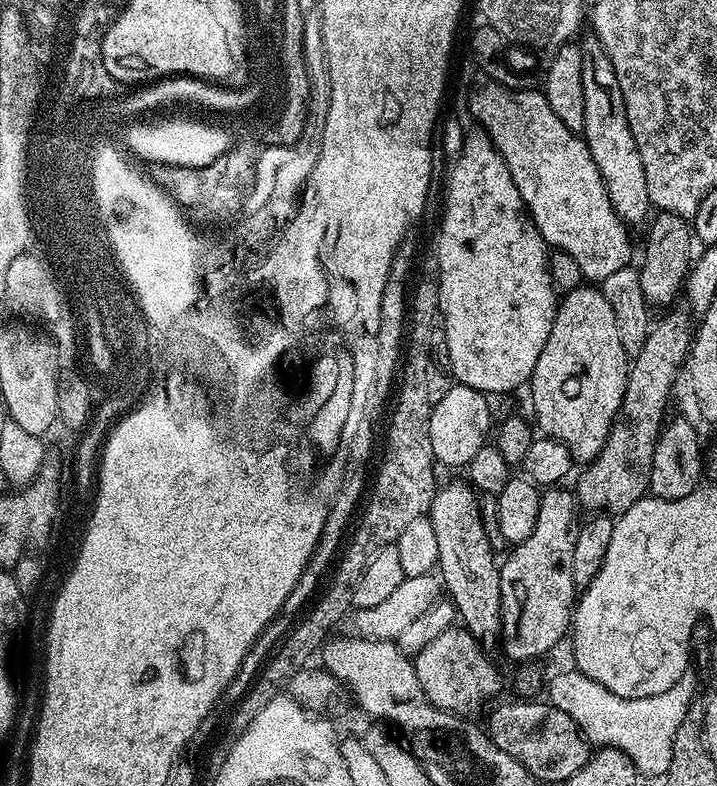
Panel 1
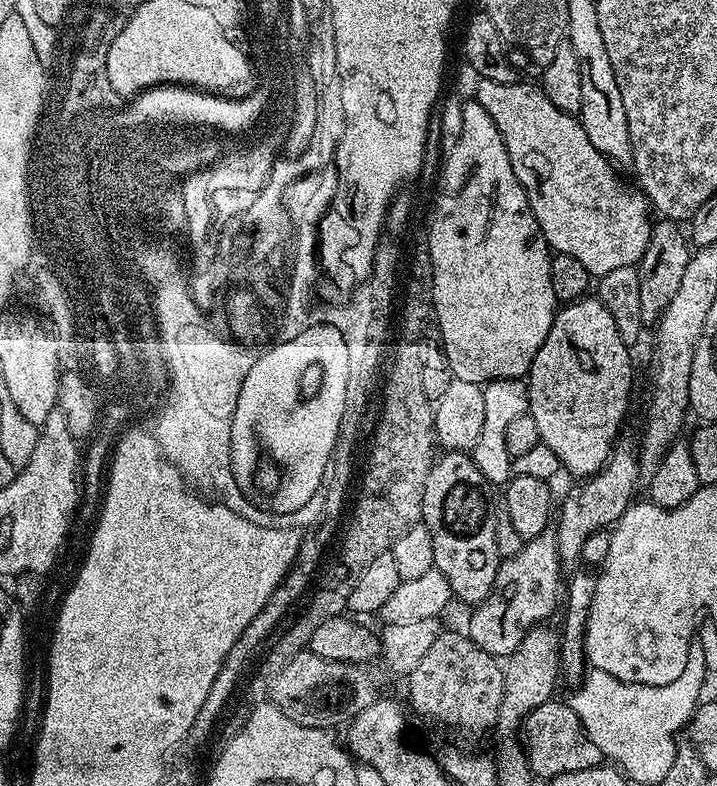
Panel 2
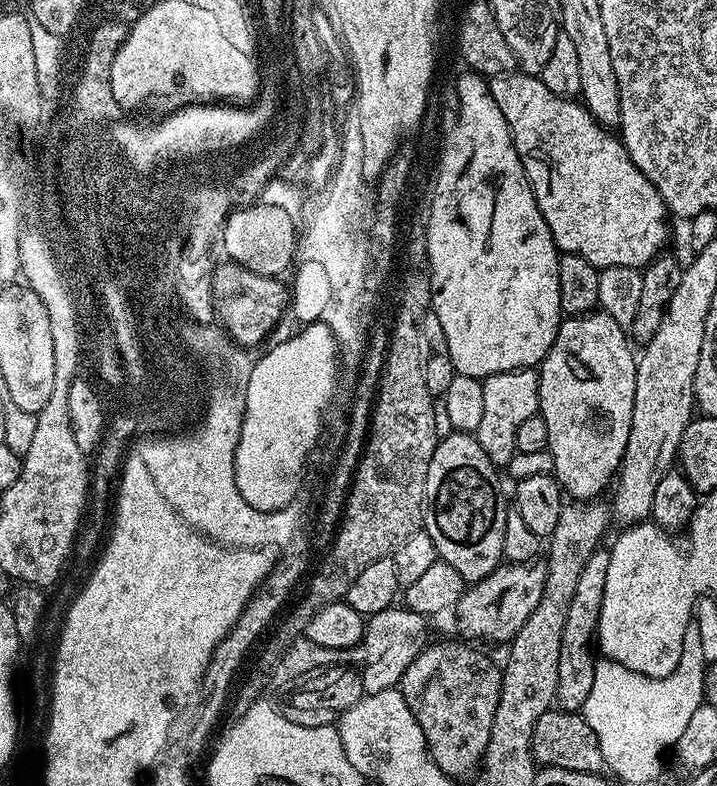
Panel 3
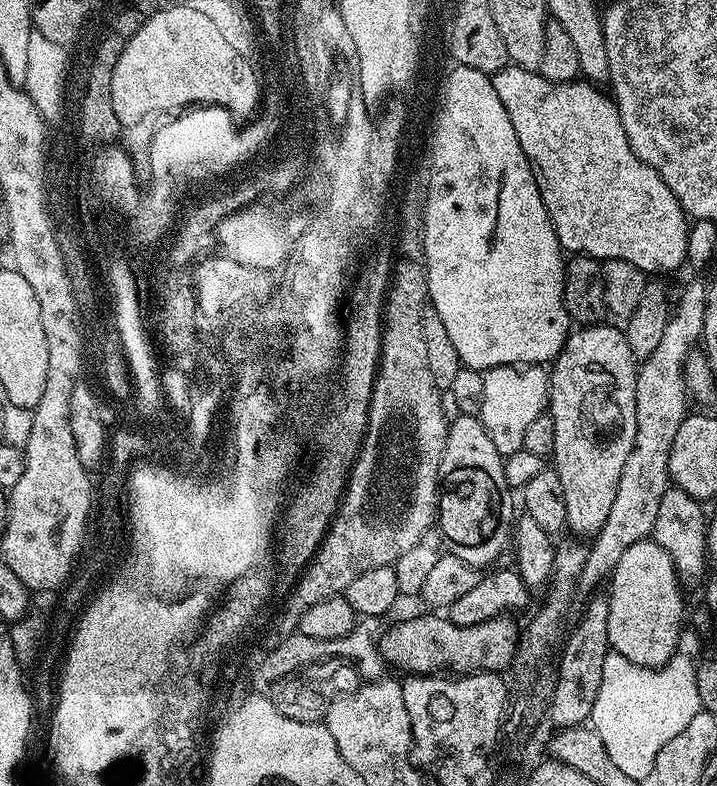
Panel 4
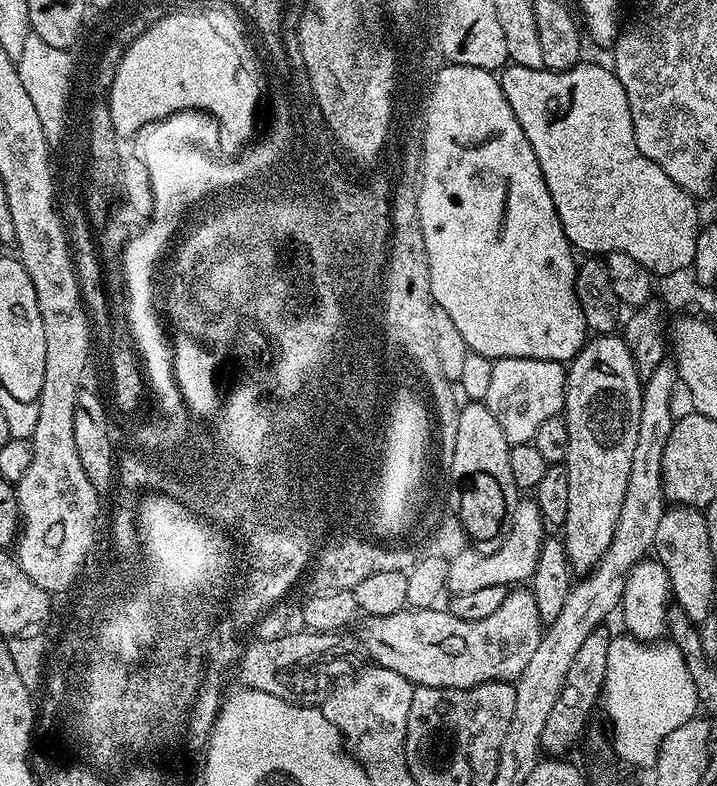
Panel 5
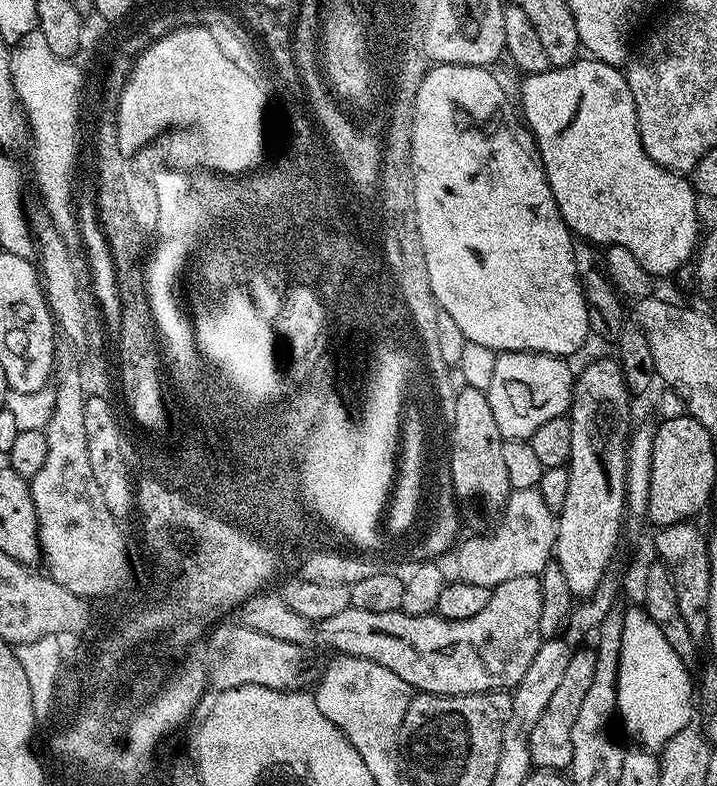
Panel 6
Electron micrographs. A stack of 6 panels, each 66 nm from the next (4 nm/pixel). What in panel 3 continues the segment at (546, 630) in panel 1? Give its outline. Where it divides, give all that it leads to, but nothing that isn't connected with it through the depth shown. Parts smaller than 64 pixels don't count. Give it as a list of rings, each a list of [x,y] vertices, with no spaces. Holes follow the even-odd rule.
[[[502,562],[493,572],[486,574],[486,578],[482,578],[476,584],[468,584],[454,609],[456,628],[464,635],[461,637],[472,642],[511,642],[518,634],[518,630],[522,630],[526,618],[534,614],[534,606],[538,606],[542,598],[544,568],[534,567],[527,563]]]

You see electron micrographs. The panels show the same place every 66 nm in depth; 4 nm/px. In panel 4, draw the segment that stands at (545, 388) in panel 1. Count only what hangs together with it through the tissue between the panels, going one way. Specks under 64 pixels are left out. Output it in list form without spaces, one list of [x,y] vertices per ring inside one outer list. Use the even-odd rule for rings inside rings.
[[[589,324],[569,331],[563,352],[550,368],[546,412],[554,422],[552,456],[566,494],[567,527],[589,538],[599,535],[610,518],[610,506],[614,506],[626,458],[634,450],[636,433],[638,361],[623,331],[610,325]]]

